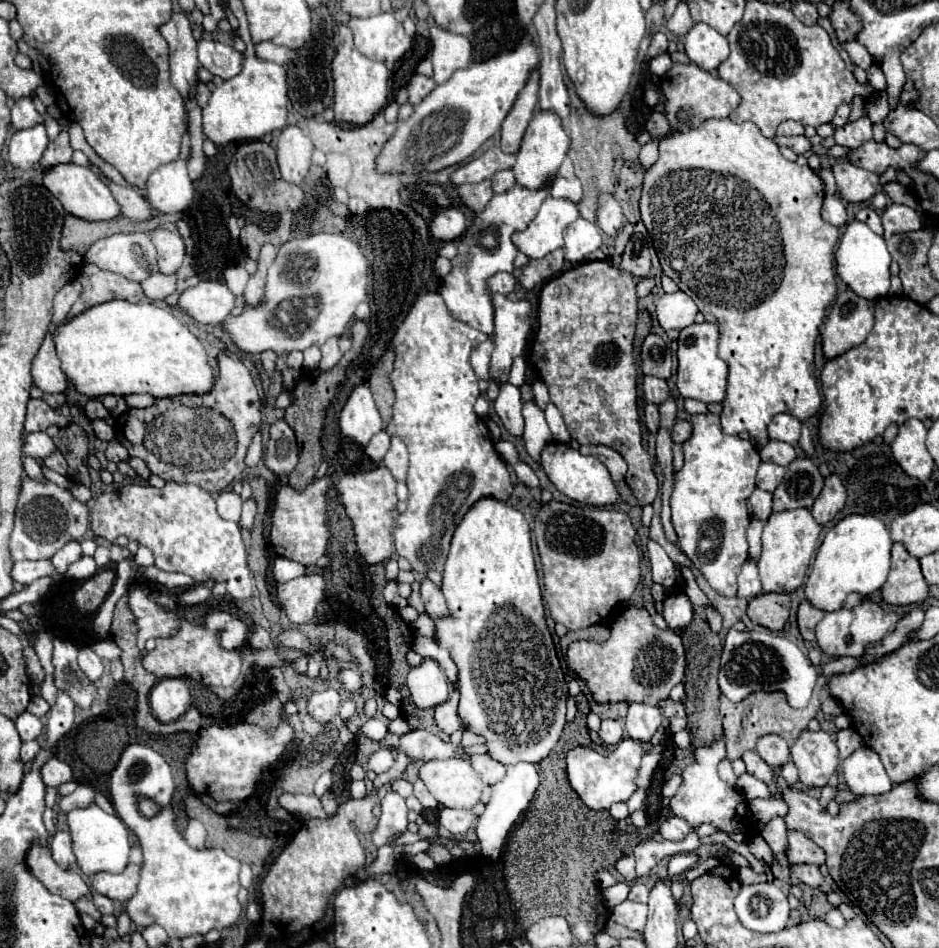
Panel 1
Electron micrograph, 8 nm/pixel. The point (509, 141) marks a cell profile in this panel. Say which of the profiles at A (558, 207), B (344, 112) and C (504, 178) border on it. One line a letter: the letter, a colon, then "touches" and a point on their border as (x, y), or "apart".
A: apart
B: apart
C: apart

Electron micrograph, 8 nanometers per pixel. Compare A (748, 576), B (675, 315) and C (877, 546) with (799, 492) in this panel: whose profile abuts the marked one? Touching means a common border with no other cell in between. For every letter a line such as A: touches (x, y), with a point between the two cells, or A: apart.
A: apart
B: apart
C: apart

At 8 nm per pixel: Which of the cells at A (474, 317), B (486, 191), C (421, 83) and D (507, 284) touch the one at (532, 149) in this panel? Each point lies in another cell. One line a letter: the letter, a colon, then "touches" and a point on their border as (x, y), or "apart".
A: touches (530, 188)
B: apart
C: apart
D: apart

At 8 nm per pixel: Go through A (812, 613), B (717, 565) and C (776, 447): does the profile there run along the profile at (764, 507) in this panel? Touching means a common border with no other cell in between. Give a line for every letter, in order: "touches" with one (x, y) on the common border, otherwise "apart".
A: apart
B: touches (747, 501)
C: apart

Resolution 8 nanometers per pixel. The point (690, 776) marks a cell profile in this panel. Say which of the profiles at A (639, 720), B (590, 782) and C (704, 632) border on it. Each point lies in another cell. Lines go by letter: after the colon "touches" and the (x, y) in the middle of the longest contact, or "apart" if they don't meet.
A: apart
B: apart
C: touches (708, 745)

